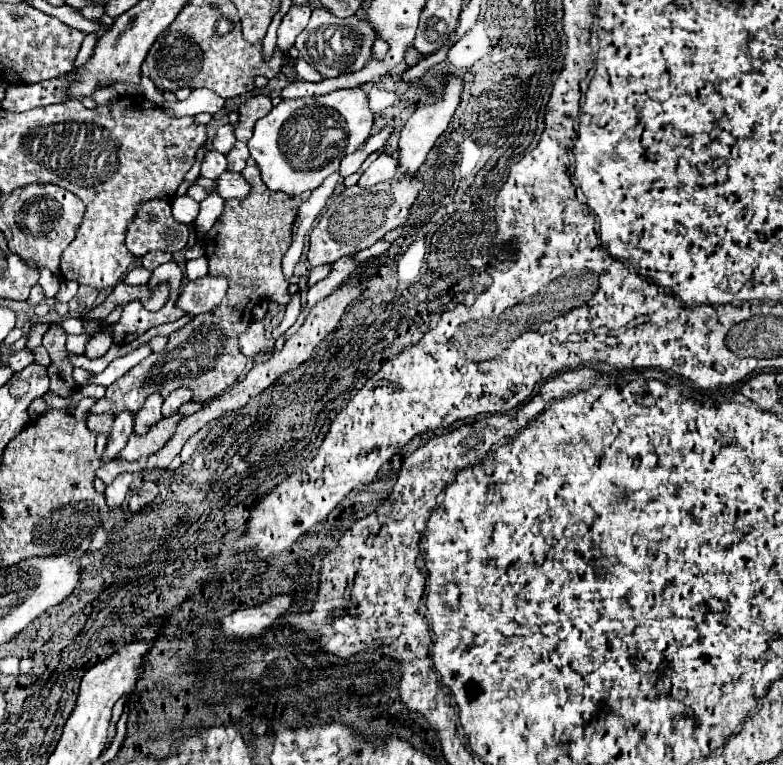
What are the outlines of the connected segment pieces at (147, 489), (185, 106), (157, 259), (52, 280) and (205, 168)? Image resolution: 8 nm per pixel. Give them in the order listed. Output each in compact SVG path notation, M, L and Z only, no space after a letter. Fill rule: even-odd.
M148 480L148 482L144 482L142 484L142 488L138 488L132 496L130 496L130 502L128 502L128 506L130 506L130 511L132 513L137 513L140 511L140 508L144 508L144 506L148 506L148 502L152 502L156 496L158 496L159 490L154 480Z
M202 88L202 90L192 90L188 100L174 103L165 101L162 108L170 116L194 116L200 112L216 114L224 108L224 104L226 104L226 100L220 98L216 92Z
M158 250L158 252L146 254L146 256L142 258L142 266L148 268L148 270L154 270L154 268L158 268L160 264L164 264L164 262L168 262L168 260L172 260L172 254Z
M43 268L40 271L38 284L44 289L46 298L54 298L57 293L55 288L59 288L60 285L58 278L47 268Z
M210 150L204 154L204 162L200 166L200 176L202 178L210 178L210 180L216 180L222 172L226 170L226 156L216 152L216 150Z

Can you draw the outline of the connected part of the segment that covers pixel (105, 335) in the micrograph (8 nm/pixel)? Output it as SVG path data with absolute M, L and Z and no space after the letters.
M104 330L96 336L92 336L86 344L86 358L90 360L96 360L100 356L104 356L108 352L108 348L112 346L112 332L110 330Z

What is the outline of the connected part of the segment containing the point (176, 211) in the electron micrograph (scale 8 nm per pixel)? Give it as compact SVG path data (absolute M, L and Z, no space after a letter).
M178 196L172 200L172 214L182 224L192 224L198 216L198 202L190 200L190 196Z

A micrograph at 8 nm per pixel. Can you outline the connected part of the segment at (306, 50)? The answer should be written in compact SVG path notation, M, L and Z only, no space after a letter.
M314 8L310 22L302 34L296 38L296 48L300 56L314 66L324 78L340 76L346 72L358 72L366 66L366 62L372 58L372 44L376 40L376 32L368 20L360 20L358 16L350 18L332 18L330 12L324 8Z

